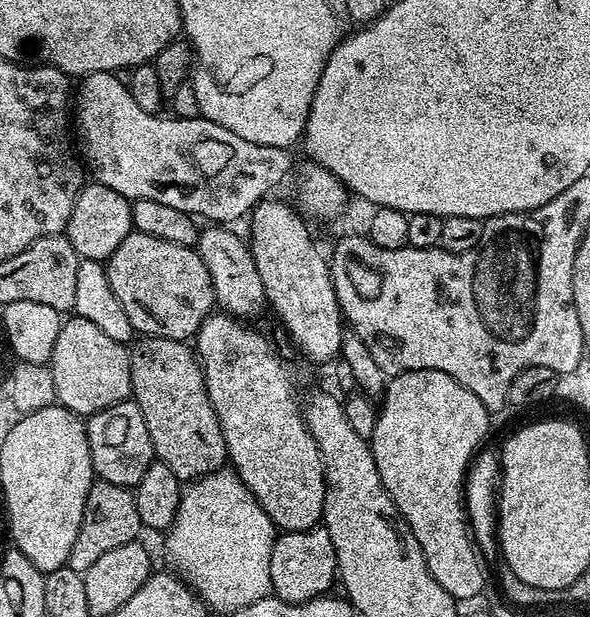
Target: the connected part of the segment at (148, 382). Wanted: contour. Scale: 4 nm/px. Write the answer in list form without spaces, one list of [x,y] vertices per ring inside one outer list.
[[[151,335],[138,338],[132,344],[129,360],[133,385],[131,399],[139,405],[147,421],[147,433],[151,433],[154,456],[166,463],[180,481],[192,481],[202,475],[209,475],[212,471],[222,470],[227,461],[225,438],[219,425],[219,417],[215,417],[215,409],[207,393],[205,370],[201,368],[196,350],[188,342]]]

